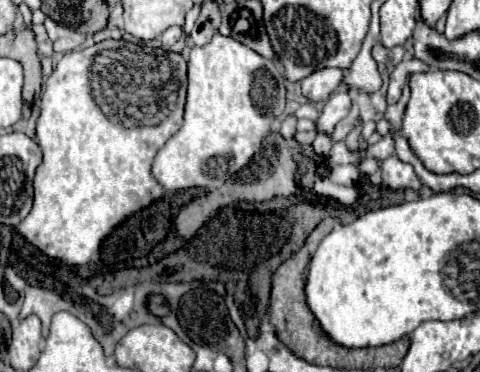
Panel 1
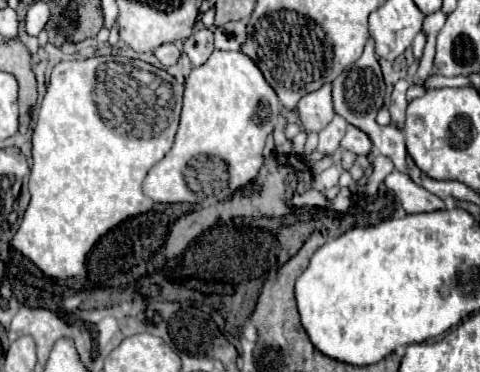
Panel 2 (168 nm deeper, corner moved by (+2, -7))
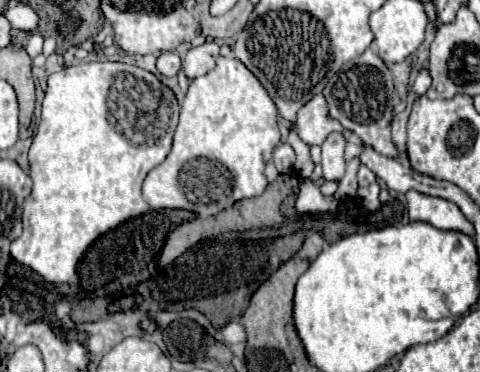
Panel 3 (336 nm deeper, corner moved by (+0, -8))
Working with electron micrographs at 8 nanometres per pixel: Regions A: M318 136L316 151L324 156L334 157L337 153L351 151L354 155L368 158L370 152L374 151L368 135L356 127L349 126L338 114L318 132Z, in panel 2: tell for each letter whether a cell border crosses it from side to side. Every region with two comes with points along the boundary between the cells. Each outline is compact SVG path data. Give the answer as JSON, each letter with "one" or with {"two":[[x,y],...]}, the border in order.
{"A":{"two":[[348,125],[339,142],[340,151]]}}

